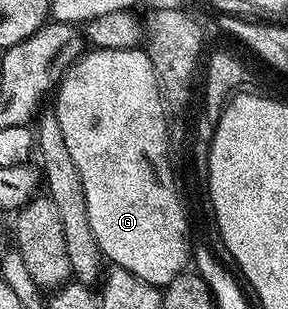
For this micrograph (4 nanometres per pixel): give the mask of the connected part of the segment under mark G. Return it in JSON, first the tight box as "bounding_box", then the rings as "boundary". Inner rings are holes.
{"bounding_box":[52,47,192,286],"boundary":[[[141,47],[125,48],[124,50],[94,48],[87,51],[66,71],[66,75],[63,76],[61,84],[56,89],[57,96],[58,101],[52,105],[52,111],[60,122],[60,131],[64,133],[64,143],[68,146],[68,154],[72,154],[72,162],[76,162],[76,170],[80,170],[80,178],[84,182],[84,198],[88,202],[88,222],[92,226],[92,234],[96,234],[96,242],[100,246],[103,257],[113,267],[128,270],[132,274],[136,274],[136,278],[144,278],[144,282],[149,284],[159,286],[171,284],[177,276],[182,275],[191,259],[192,241],[190,242],[186,237],[186,212],[182,209],[182,200],[178,197],[180,188],[174,179],[171,168],[172,144],[168,139],[168,128],[166,132],[168,112],[162,103],[162,92],[158,88],[156,70],[152,66],[150,56]]]}

